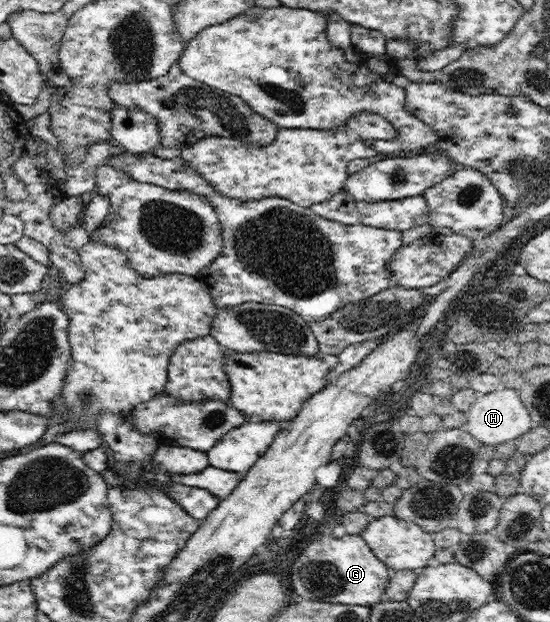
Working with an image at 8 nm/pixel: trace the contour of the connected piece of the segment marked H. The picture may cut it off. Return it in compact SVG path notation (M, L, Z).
M496 390L486 396L478 397L472 408L466 412L466 417L465 430L486 445L514 440L532 428L531 416L521 399L516 394L504 390Z

